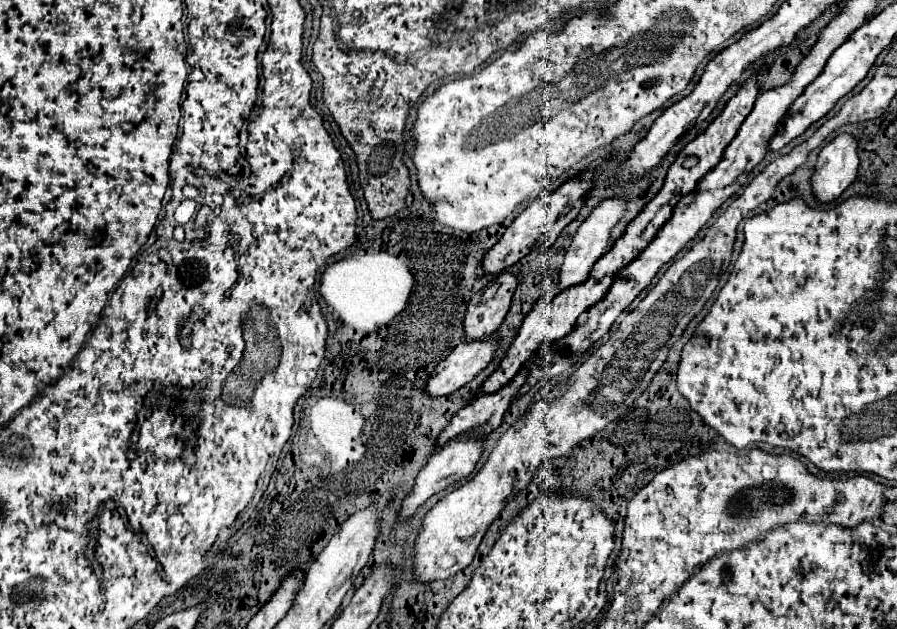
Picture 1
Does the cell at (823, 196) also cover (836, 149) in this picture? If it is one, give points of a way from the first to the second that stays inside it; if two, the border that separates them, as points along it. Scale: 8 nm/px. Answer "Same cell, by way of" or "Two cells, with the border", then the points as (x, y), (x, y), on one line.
Same cell, by way of (832, 174)

